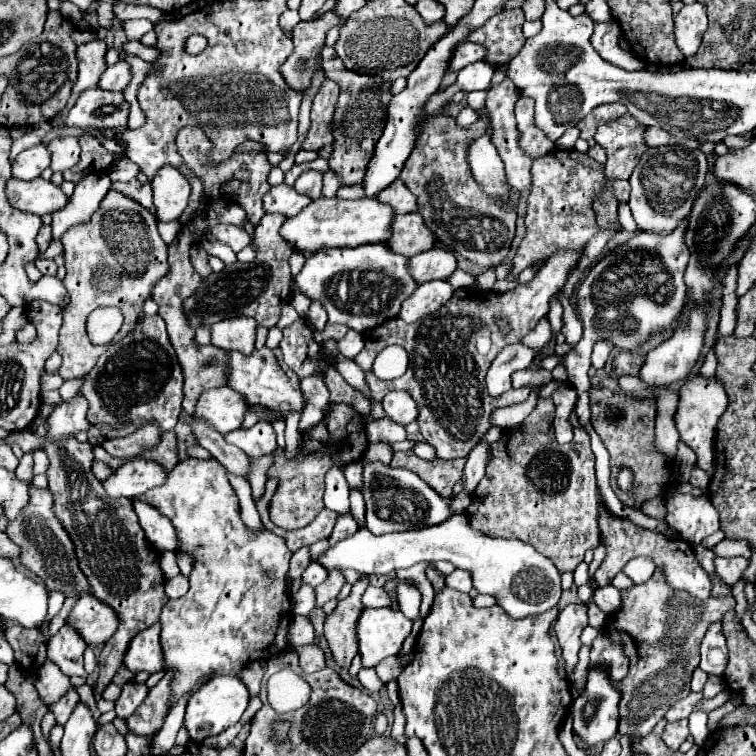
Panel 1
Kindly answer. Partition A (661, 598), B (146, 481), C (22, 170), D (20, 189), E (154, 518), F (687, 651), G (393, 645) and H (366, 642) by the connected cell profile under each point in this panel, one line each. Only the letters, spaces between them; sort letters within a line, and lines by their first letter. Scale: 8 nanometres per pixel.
A F
B
C
D
E
G H

